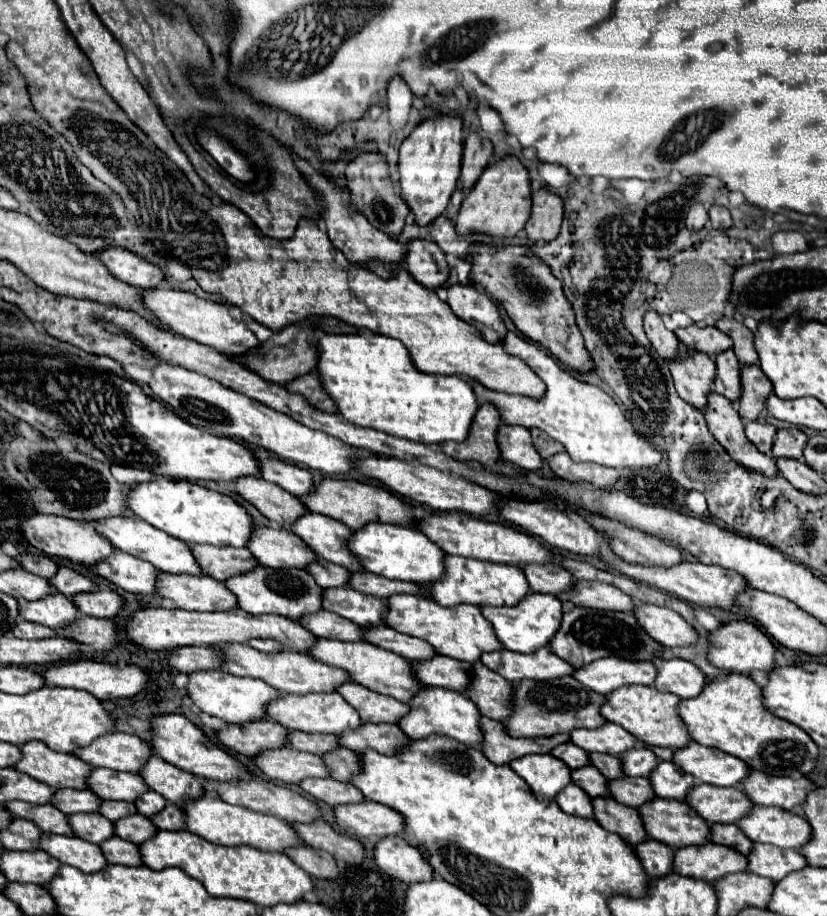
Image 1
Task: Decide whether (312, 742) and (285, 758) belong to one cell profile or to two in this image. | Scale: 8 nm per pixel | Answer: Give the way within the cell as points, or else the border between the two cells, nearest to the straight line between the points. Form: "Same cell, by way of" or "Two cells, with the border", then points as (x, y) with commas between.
Two cells, with the border (289, 746), (292, 747), (292, 749), (298, 751), (313, 753), (314, 755), (321, 756)

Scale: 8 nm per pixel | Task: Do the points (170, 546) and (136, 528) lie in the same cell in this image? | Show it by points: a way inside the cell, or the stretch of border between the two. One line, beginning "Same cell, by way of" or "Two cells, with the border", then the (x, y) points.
Same cell, by way of (154, 535)

